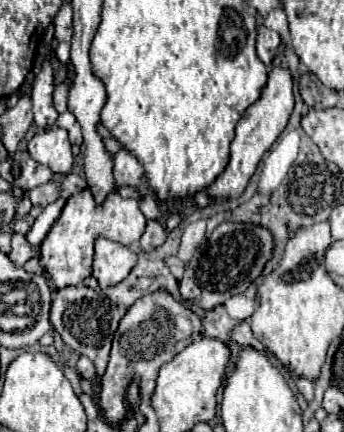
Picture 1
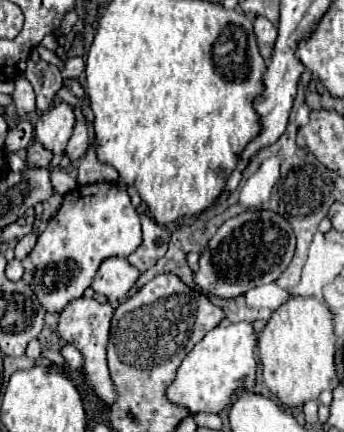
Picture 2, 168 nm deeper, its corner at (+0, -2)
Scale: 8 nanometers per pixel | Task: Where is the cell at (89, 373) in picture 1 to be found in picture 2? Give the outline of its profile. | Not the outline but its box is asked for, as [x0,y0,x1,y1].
[60,344,82,370]

